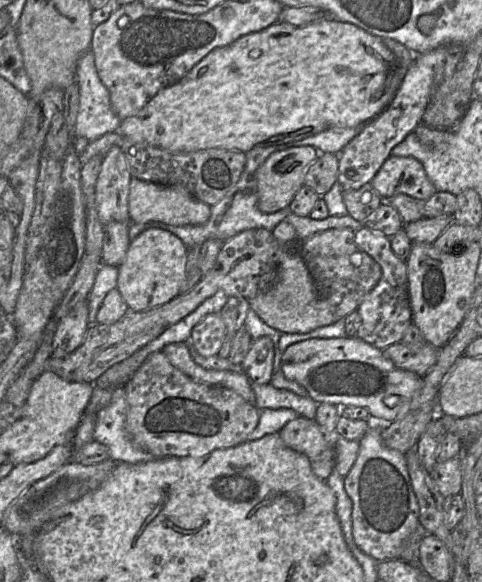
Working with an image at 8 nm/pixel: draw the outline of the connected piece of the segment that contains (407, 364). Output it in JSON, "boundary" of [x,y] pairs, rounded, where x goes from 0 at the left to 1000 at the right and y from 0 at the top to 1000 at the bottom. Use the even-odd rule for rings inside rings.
{"boundary":[[[828,588],[793,603],[822,631],[878,648],[907,622],[913,600],[888,589],[876,595],[846,595]]]}

